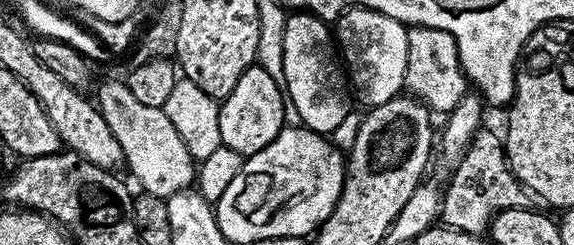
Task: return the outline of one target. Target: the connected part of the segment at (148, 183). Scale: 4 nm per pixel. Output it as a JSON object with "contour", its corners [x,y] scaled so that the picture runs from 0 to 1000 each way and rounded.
{"contour":[[[200,322],[174,347],[169,433],[183,478],[183,510],[190,510],[197,559],[204,559],[204,592],[211,592],[218,682],[228,694],[230,722],[251,784],[291,816],[296,796],[328,776],[341,743],[343,657],[280,437],[246,429],[246,412],[225,380],[220,335],[207,327],[206,339]]]}

